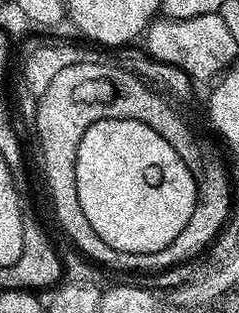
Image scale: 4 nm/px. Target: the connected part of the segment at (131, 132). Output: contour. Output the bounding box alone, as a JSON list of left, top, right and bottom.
[76,120,196,254]

